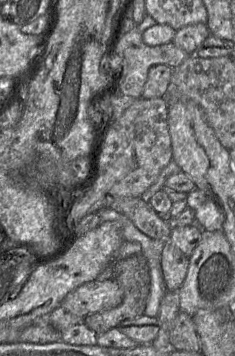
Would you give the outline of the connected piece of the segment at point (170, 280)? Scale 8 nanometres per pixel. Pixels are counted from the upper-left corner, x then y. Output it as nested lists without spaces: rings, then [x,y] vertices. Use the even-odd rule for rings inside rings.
[[[170,237],[164,242],[161,268],[167,290],[177,292],[186,278],[189,257],[174,246],[170,241]]]

